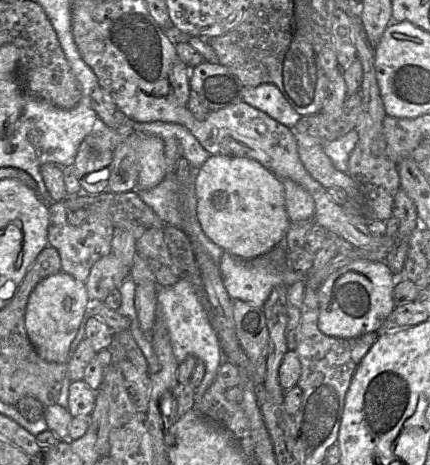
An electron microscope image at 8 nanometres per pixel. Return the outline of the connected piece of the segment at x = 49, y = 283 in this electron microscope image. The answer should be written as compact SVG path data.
M60 272L42 279L31 292L25 311L25 327L38 355L45 361L66 363L89 302L86 284Z

